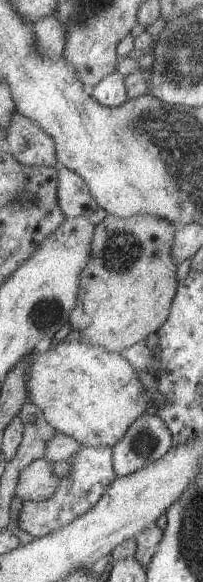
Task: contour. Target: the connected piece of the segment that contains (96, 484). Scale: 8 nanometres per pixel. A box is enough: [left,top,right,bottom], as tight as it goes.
[17,444,118,538]

